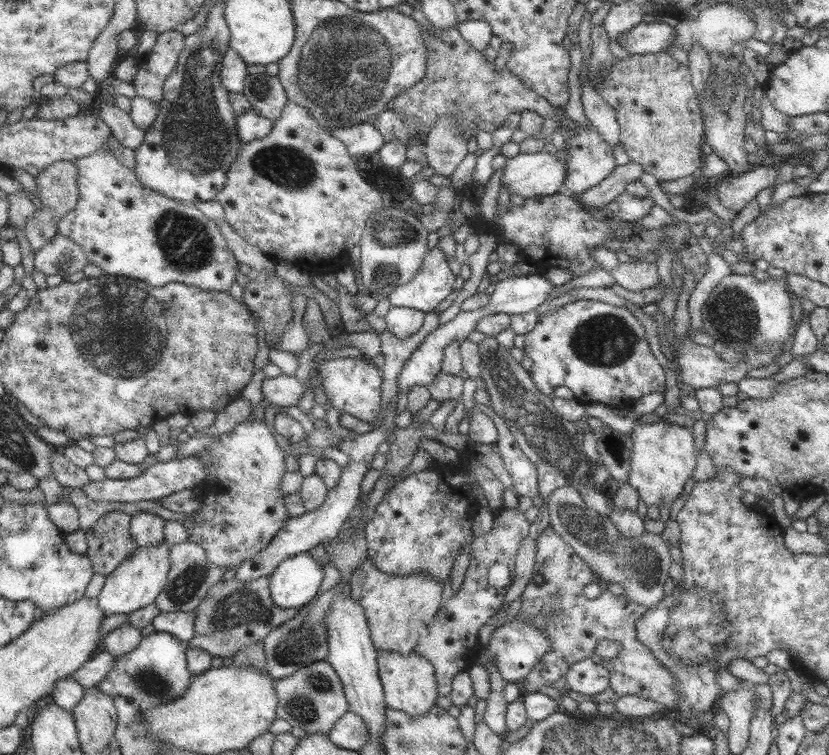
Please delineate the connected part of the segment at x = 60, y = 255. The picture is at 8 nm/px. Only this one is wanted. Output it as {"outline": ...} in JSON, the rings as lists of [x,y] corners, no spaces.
{"outline":[[[59,233],[42,250],[35,253],[34,268],[51,276],[84,272],[90,264],[87,252],[71,237]]]}

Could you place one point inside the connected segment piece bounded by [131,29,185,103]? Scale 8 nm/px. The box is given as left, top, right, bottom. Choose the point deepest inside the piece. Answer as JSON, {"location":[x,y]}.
{"location":[161,60]}

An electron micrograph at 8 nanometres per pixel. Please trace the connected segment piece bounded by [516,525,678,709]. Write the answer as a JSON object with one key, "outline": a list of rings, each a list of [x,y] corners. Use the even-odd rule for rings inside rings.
{"outline":[[[549,525],[536,538],[534,565],[520,598],[521,608],[516,615],[517,619],[531,625],[533,629],[539,629],[547,637],[549,652],[541,656],[539,665],[536,665],[529,675],[517,682],[518,687],[534,693],[541,682],[540,668],[542,669],[545,664],[554,664],[555,667],[562,669],[561,686],[557,686],[557,690],[577,703],[583,700],[591,700],[595,704],[613,703],[618,698],[630,694],[652,700],[669,709],[678,706],[673,675],[651,657],[651,650],[639,642],[638,634],[635,633],[635,623],[647,612],[647,609],[627,601],[623,594],[613,596],[607,591],[607,582],[592,572],[586,561],[570,545],[565,544]],[[589,582],[595,582],[601,589],[599,596],[593,600],[587,600],[582,592],[585,584]],[[599,640],[619,643],[617,657],[611,661],[599,659],[595,655],[595,645]],[[585,659],[607,670],[608,687],[599,694],[590,696],[579,694],[572,691],[566,680],[563,680],[566,668]]]}

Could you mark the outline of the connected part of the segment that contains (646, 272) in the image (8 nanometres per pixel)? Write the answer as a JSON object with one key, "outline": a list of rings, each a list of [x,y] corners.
{"outline":[[[643,258],[634,263],[619,263],[616,269],[607,270],[607,272],[610,273],[617,286],[631,292],[652,288],[660,282],[656,266],[647,264]]]}

